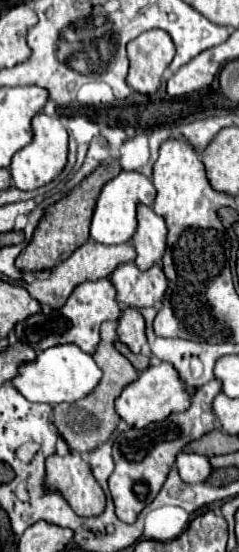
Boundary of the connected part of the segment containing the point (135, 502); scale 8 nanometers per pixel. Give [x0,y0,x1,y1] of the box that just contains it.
[109,379,221,523]

